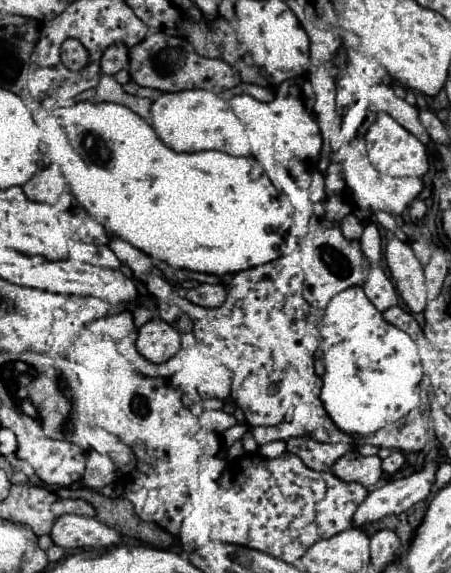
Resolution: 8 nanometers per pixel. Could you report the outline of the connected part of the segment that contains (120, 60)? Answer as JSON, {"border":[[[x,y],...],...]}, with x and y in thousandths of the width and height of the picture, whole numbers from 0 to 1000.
{"border":[[[253,77],[244,84],[231,87],[226,105],[222,105],[222,119],[231,129],[262,129],[266,122],[275,122],[284,112],[284,84],[271,77]]]}

